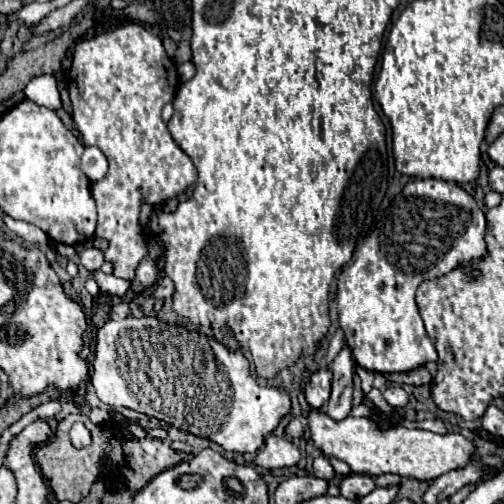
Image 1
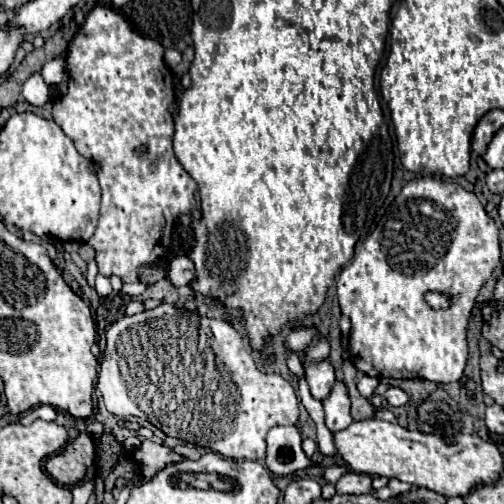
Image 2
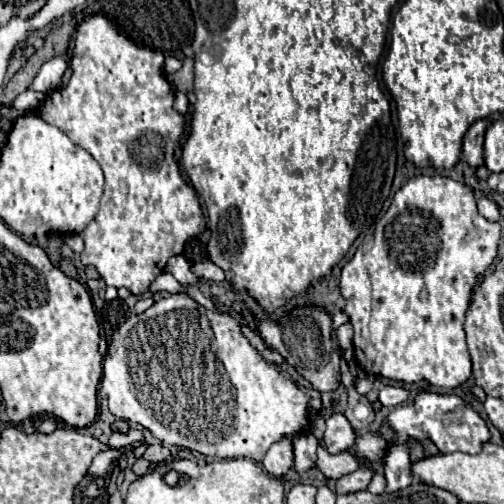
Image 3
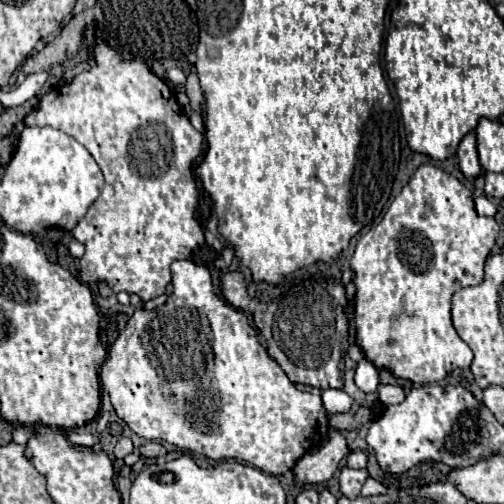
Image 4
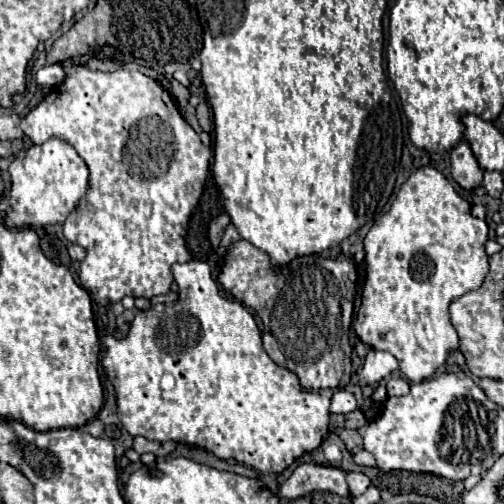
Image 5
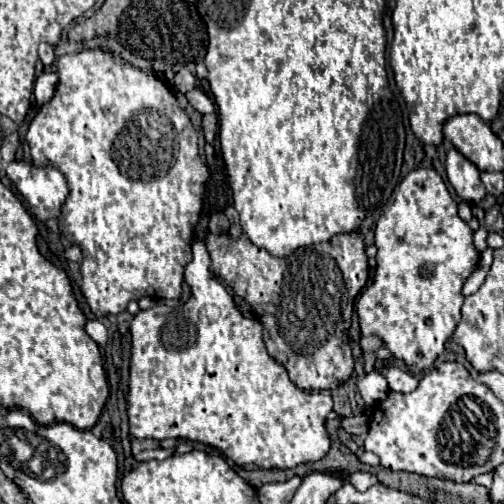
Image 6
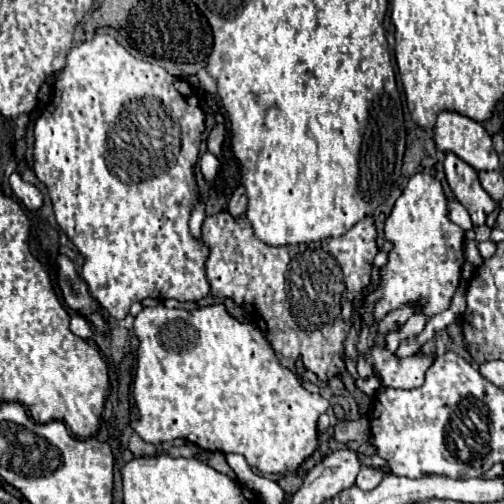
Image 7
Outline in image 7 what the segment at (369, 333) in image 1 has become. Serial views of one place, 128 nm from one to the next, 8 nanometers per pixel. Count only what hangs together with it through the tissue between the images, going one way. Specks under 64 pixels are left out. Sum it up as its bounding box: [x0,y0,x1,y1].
[360,174,464,322]

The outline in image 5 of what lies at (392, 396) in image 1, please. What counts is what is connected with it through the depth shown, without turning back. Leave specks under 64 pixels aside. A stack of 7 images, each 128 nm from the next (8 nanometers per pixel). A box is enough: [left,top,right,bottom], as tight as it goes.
[386,376,410,396]

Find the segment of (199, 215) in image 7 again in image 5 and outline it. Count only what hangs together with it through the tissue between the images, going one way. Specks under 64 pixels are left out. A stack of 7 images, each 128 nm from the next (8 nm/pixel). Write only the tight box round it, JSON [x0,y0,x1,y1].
[100,262,330,474]

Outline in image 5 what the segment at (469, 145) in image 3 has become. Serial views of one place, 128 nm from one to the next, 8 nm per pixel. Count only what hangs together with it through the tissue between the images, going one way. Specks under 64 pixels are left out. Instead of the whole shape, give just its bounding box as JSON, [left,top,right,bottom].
[450,140,482,190]

